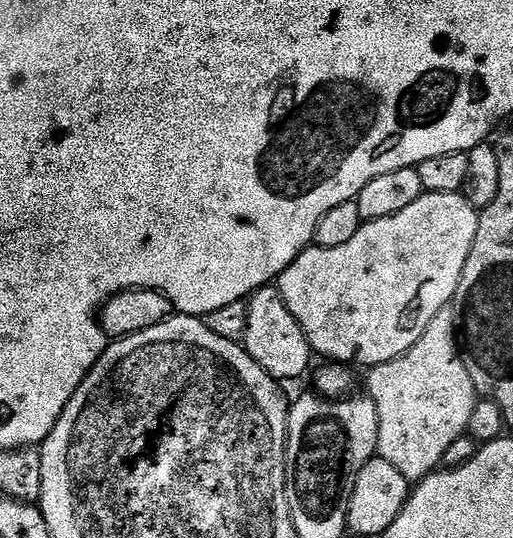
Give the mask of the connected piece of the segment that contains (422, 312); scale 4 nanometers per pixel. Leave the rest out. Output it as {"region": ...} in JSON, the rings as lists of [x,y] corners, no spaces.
{"region":[[[424,192],[421,197],[414,199],[414,203],[410,203],[410,207],[398,211],[398,215],[390,215],[386,219],[378,219],[377,221],[364,222],[360,226],[358,235],[354,235],[354,239],[349,239],[342,247],[330,247],[329,249],[309,247],[305,249],[298,255],[298,259],[294,259],[294,263],[290,263],[286,267],[286,271],[280,274],[278,288],[286,307],[290,307],[290,315],[294,315],[294,319],[298,319],[298,327],[302,327],[313,354],[317,358],[328,357],[324,359],[349,367],[357,367],[356,365],[371,367],[398,359],[398,355],[410,351],[410,347],[414,347],[414,343],[418,343],[418,339],[422,339],[422,335],[426,331],[426,327],[430,327],[434,315],[438,315],[438,311],[451,306],[452,298],[456,295],[458,279],[462,279],[462,267],[466,267],[466,259],[470,255],[470,247],[474,243],[474,235],[478,231],[479,222],[480,213],[465,199],[463,192]]]}

